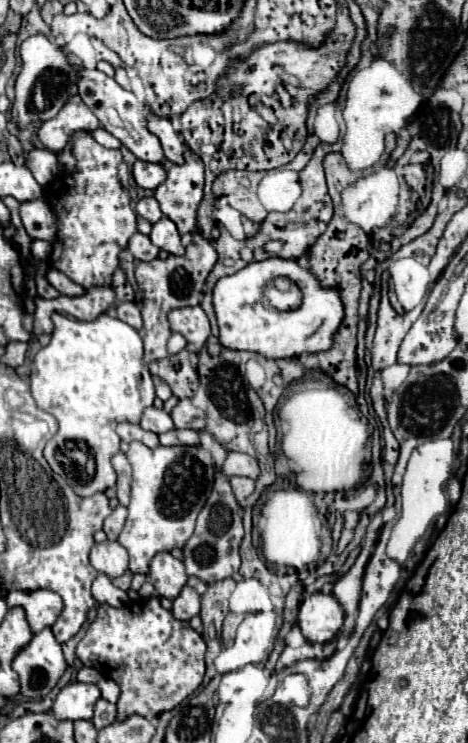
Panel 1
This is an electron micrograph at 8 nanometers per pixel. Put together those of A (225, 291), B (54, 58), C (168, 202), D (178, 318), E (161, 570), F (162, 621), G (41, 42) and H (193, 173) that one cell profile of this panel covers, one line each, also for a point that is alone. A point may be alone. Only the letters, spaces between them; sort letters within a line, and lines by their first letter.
A
B G
C H
D
E
F

